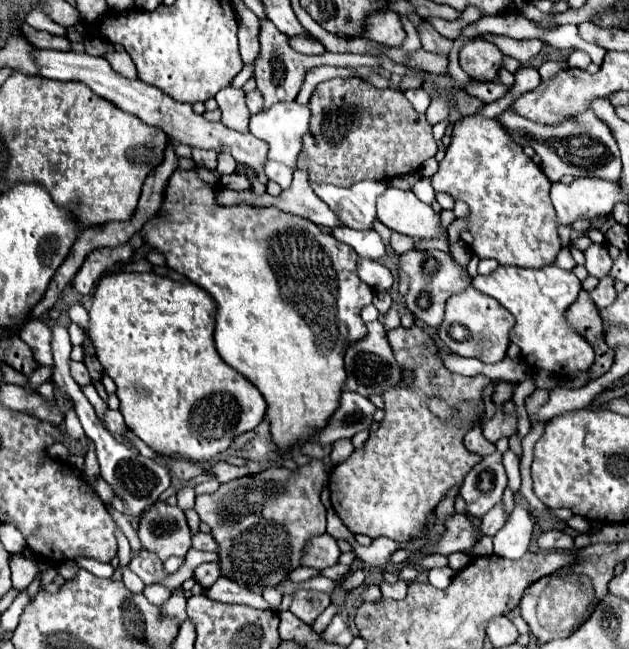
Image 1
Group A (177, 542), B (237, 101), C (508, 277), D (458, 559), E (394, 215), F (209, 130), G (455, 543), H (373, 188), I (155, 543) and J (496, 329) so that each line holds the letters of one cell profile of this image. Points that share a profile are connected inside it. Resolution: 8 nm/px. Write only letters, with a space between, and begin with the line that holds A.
A I
B
C
D
E
F
G
H
J

